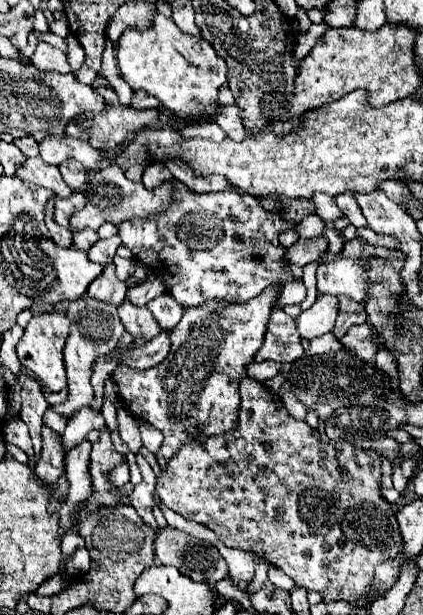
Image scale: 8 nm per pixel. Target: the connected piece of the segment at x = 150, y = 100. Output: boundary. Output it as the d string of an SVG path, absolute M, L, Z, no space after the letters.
M137 91L137 93L133 95L133 101L131 101L131 107L133 107L133 109L137 109L137 111L153 109L153 107L159 107L159 105L161 105L161 103L159 103L155 97L147 95L145 91Z

